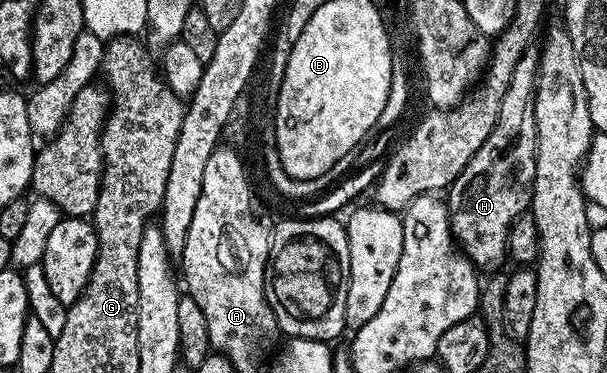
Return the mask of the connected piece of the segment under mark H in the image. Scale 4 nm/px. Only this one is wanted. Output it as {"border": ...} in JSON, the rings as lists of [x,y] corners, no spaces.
{"border":[[[531,48],[525,50],[520,56],[520,60],[516,64],[516,68],[512,72],[512,80],[508,84],[508,92],[504,92],[504,100],[500,100],[500,116],[496,116],[496,124],[492,128],[492,132],[488,136],[488,140],[484,140],[484,144],[480,144],[480,148],[476,152],[476,156],[472,156],[472,160],[468,160],[468,164],[460,172],[460,176],[456,176],[456,180],[448,187],[448,209],[450,212],[450,230],[454,234],[454,241],[458,244],[458,249],[465,254],[468,261],[474,263],[479,271],[494,270],[502,261],[507,261],[508,247],[510,244],[510,229],[514,221],[521,214],[530,210],[530,199],[534,197],[534,177],[536,176],[536,156],[538,155],[538,137],[536,136],[536,112],[534,111],[534,85],[536,84],[536,74],[538,72],[538,55],[537,49]]]}

